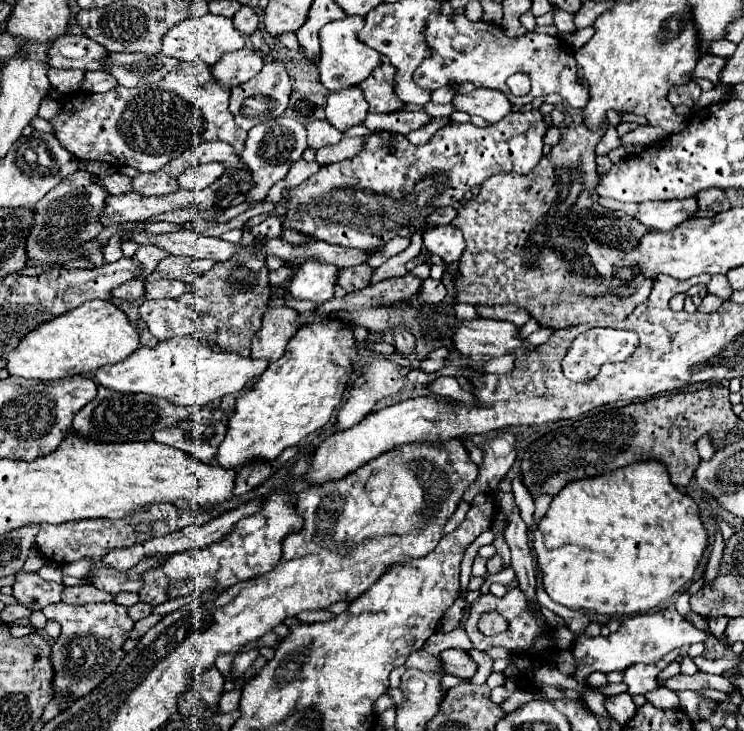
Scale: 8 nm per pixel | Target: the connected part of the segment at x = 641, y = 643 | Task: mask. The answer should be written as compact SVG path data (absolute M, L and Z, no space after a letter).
M669 604L667 608L659 610L659 612L651 612L651 614L639 614L639 616L629 616L615 634L609 636L595 636L595 638L577 638L573 644L573 656L575 656L577 669L572 677L582 684L586 684L588 676L599 671L605 674L609 672L623 672L633 664L655 664L657 660L661 660L667 652L675 650L675 648L683 648L683 646L691 646L691 644L705 644L707 642L707 634L693 628L677 610L675 604Z

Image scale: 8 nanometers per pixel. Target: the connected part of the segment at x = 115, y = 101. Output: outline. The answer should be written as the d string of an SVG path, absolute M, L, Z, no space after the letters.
M201 60L195 62L181 62L175 70L171 70L157 86L143 86L143 88L119 88L105 94L91 94L91 92L77 92L77 96L59 98L59 112L53 120L49 120L57 140L67 148L77 160L99 160L111 166L133 166L139 172L157 172L167 164L171 158L179 156L191 146L197 146L207 140L223 140L235 148L235 152L243 152L243 144L247 132L243 132L231 112L229 112L229 88L219 84L209 66Z

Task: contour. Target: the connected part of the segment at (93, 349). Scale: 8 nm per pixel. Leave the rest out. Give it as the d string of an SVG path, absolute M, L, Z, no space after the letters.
M89 300L73 308L73 312L67 312L67 316L57 316L27 332L17 348L9 352L5 368L11 376L59 380L63 376L87 374L105 364L115 364L127 358L135 348L139 348L139 334L129 324L127 316L109 300Z

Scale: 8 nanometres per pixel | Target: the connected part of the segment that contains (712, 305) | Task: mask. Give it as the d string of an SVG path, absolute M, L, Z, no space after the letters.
M707 294L707 296L703 296L703 300L701 300L701 304L697 306L697 310L699 310L699 312L715 312L715 310L719 308L719 304L723 304L721 298L717 298L717 296L713 296L713 294Z

